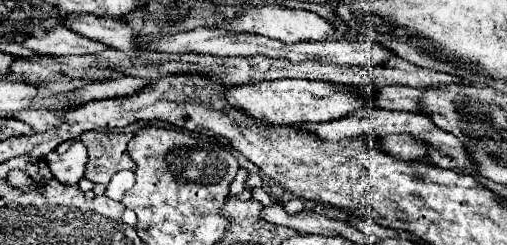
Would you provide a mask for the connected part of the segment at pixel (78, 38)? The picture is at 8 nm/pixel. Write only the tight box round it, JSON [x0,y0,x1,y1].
[25,27,107,55]

